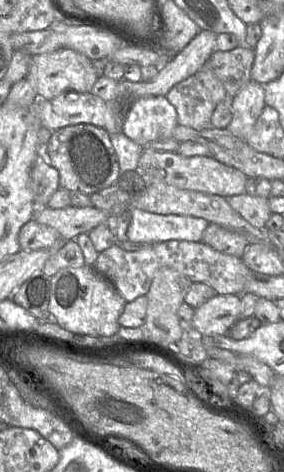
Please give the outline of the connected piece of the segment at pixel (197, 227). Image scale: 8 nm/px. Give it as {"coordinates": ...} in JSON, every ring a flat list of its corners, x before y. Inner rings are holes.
{"coordinates":[[129,208,127,237,131,242,152,244,170,240,201,242,209,222,203,218,174,214,157,214]]}

